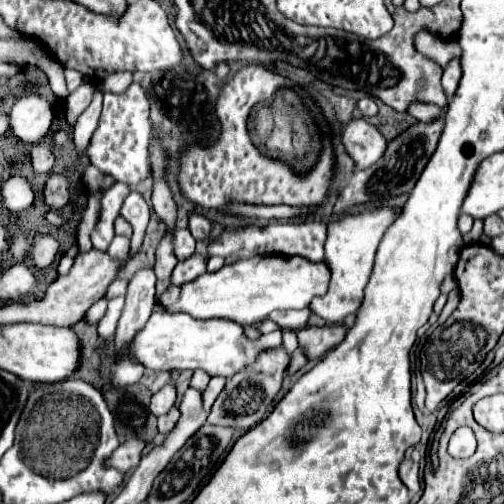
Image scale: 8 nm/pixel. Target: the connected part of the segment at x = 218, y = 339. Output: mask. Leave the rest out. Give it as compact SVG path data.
M154 310L152 318L146 322L144 330L132 340L132 354L138 362L152 370L206 370L210 376L230 378L242 368L256 362L258 354L270 348L282 346L282 330L264 334L260 340L250 340L244 334L244 328L234 320L210 318L198 320L186 312L164 312Z

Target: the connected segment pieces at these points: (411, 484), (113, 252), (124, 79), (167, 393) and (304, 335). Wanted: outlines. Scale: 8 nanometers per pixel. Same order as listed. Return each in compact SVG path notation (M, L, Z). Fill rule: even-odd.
M404 460L400 464L400 480L404 486L410 490L410 494L416 494L420 490L420 474L418 474L418 464L412 460Z
M116 236L108 248L108 254L110 258L114 258L116 262L124 264L128 262L128 250L130 250L130 238L124 238L124 236Z
M116 72L116 74L110 74L102 82L100 90L102 92L124 92L130 86L130 82L132 82L132 74L130 72Z
M164 386L160 388L154 396L152 396L152 402L150 402L150 410L154 416L162 416L166 414L172 406L174 406L174 400L176 400L176 388L174 386Z
M306 326L298 332L298 344L308 360L318 360L344 340L346 328L342 326Z

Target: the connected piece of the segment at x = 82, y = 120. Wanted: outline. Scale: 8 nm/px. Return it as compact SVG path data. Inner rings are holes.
M98 90L90 106L76 120L76 126L74 126L74 144L76 144L78 152L84 152L86 150L86 146L90 142L90 136L92 136L92 132L98 126L98 118L100 118L102 111L102 102L103 93Z

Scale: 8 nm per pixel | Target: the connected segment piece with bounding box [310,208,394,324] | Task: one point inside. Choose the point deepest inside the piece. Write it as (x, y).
(352, 241)

